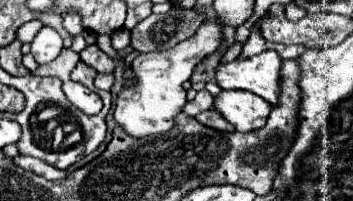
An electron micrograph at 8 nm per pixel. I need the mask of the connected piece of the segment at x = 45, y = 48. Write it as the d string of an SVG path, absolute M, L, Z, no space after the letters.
M43 27L31 41L31 55L39 65L51 63L61 53L61 49L63 49L63 41L59 33L51 27Z

